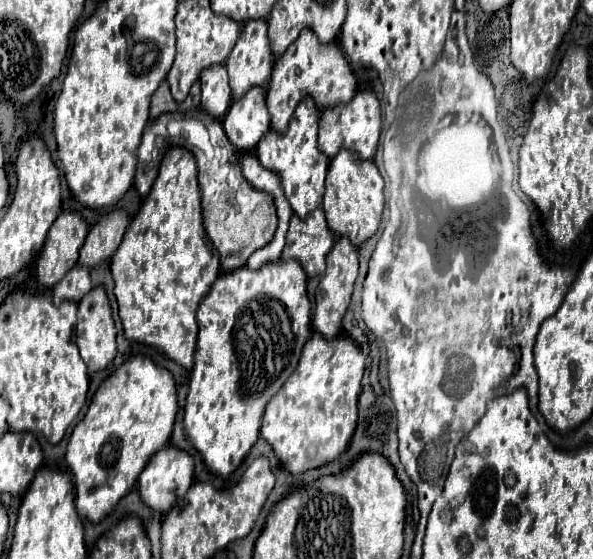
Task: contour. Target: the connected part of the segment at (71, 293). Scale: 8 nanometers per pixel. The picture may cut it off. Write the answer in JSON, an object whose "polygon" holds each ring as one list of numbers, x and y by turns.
{"polygon":[[75,265,69,271,69,275,65,275,65,279,53,287,53,301,79,303,89,291,91,291,89,269,85,269,83,265]]}

